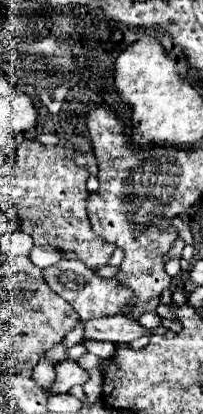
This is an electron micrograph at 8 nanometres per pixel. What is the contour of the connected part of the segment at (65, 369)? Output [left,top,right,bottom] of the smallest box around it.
[51,361,89,393]

